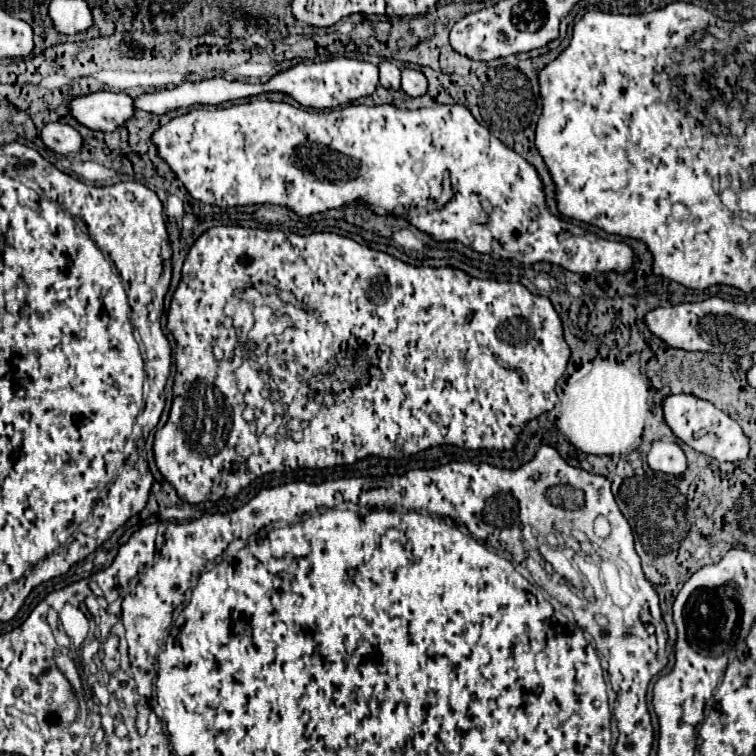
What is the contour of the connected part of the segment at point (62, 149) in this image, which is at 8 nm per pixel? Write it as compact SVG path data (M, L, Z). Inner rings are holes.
M62 122L46 124L42 130L42 140L50 150L64 154L64 156L80 152L80 148L82 148L80 132L68 124L62 124Z

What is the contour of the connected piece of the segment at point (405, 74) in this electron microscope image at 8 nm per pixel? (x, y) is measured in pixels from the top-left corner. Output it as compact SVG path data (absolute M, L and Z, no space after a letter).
M404 68L402 70L402 90L412 96L412 98L418 98L418 96L424 96L426 90L428 90L428 82L426 82L426 76L418 70L412 70L412 68Z

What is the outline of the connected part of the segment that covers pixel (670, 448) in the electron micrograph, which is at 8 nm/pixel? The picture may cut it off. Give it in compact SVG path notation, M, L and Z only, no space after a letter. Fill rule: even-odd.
M656 440L648 454L648 466L654 472L668 472L670 476L682 476L686 470L686 456L678 444Z

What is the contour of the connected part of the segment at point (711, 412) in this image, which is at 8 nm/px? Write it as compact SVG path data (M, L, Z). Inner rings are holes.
M672 394L662 400L662 412L666 426L690 448L694 448L700 454L712 456L716 460L744 460L748 456L748 438L742 434L736 420L732 420L728 414L718 410L708 400L702 400L694 394Z

